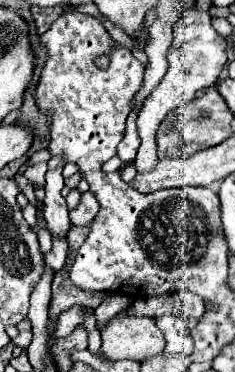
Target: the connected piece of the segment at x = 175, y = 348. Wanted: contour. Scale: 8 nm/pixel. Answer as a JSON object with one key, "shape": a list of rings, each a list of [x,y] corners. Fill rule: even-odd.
{"shape":[[[162,316],[162,318],[156,320],[156,324],[160,324],[160,330],[166,336],[164,354],[186,354],[186,356],[192,356],[192,352],[194,352],[192,336],[190,336],[190,330],[188,330],[188,326],[184,324],[182,318]]]}

